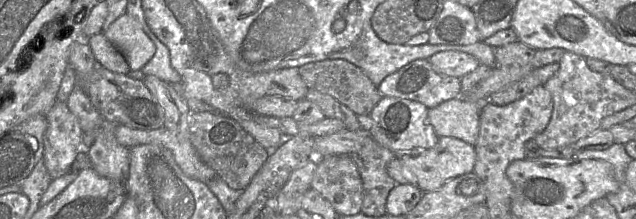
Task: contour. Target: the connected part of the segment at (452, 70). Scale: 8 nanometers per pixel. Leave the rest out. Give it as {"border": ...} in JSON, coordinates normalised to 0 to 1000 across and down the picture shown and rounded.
{"border":[[[693,233],[673,274],[686,329],[722,361],[755,297],[745,256],[723,233]]]}

